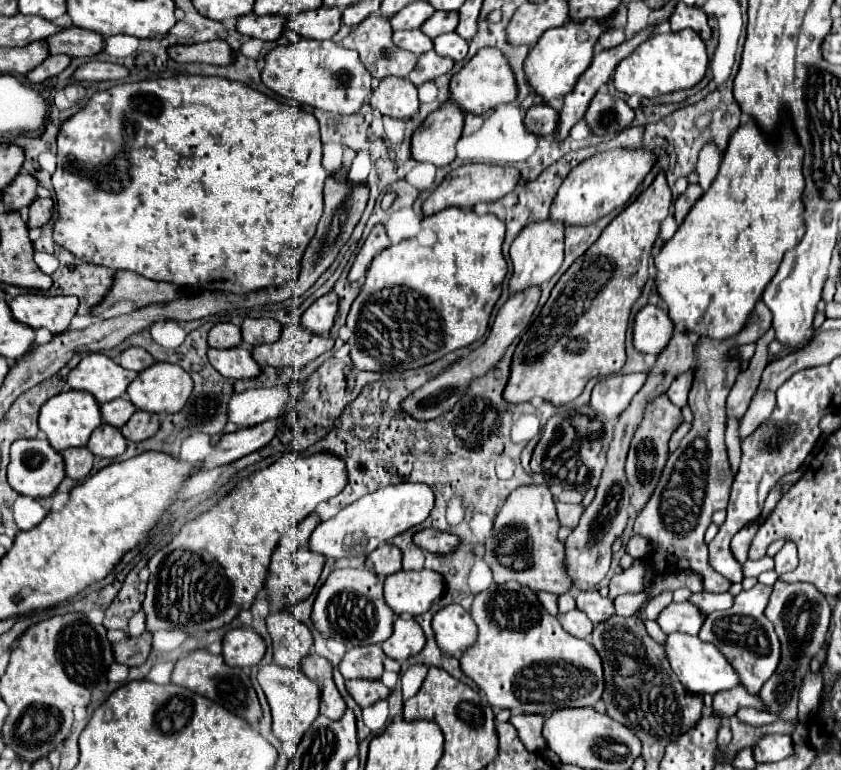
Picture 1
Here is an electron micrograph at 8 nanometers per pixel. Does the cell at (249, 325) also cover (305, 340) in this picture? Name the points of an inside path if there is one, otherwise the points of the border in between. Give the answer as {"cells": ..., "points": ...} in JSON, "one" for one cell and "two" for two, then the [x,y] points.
{"cells":"two","points":[[249,347],[259,346],[263,343],[275,343],[275,341],[278,341],[280,339],[284,327]]}

